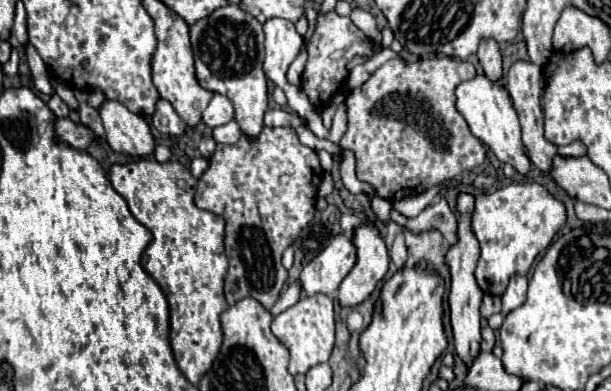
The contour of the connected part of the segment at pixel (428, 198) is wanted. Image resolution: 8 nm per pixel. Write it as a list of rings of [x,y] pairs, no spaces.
[[[440,186],[430,188],[430,190],[422,192],[422,194],[418,194],[418,196],[412,196],[412,198],[402,198],[402,200],[398,200],[394,204],[394,210],[398,214],[402,214],[404,218],[416,218],[418,210],[424,210],[426,206],[432,204],[432,200],[438,196],[438,190],[440,190]]]

